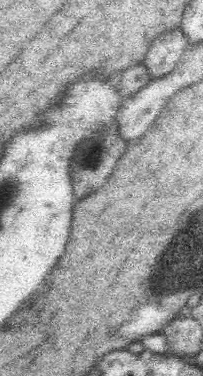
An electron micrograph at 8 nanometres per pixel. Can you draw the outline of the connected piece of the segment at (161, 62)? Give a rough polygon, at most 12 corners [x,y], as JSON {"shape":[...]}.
{"shape":[[180,29],[159,34],[141,63],[166,78],[186,48]]}

